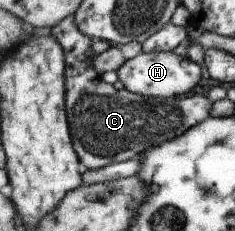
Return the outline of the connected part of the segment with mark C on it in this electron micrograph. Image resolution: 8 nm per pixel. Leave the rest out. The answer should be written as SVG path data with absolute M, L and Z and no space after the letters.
M73 16L61 19L50 28L49 34L56 38L63 53L65 116L67 117L70 143L82 169L95 170L108 164L136 159L143 149L168 141L173 136L184 133L193 125L209 117L208 111L211 102L206 98L206 94L196 93L190 97L147 98L124 89L116 90L113 86L108 85L98 77L95 69L91 67L93 52L90 50L90 45L93 40L78 31Z

